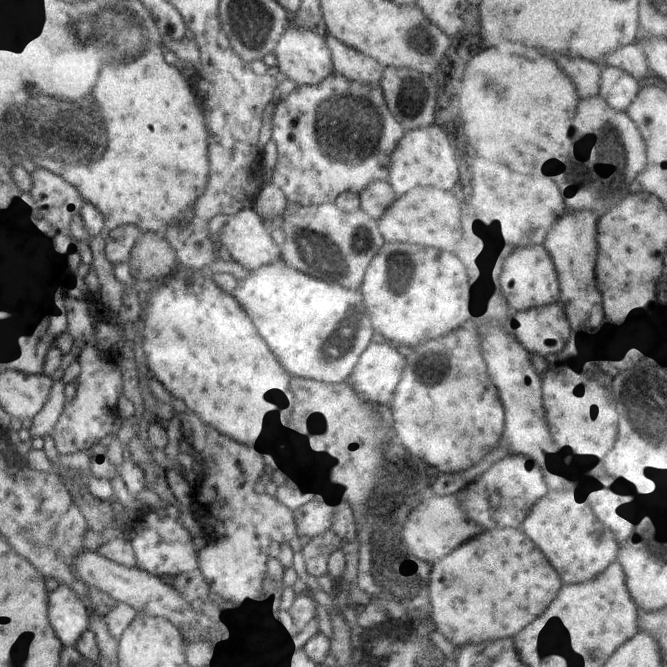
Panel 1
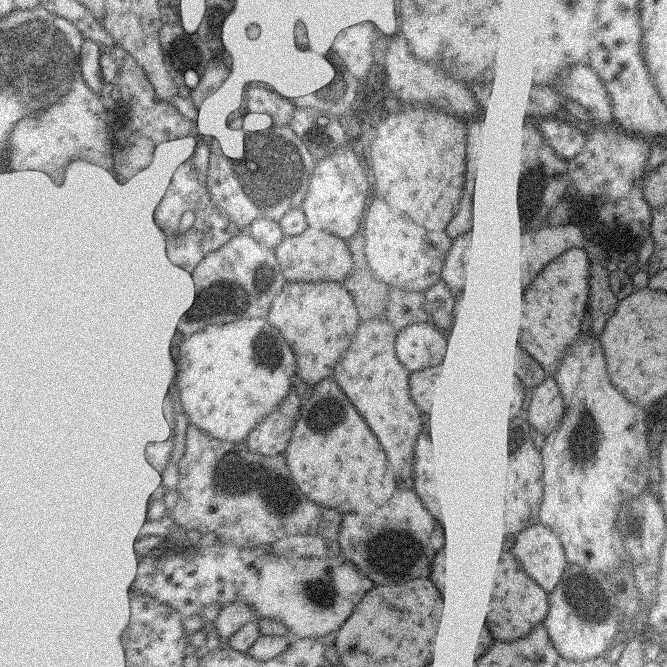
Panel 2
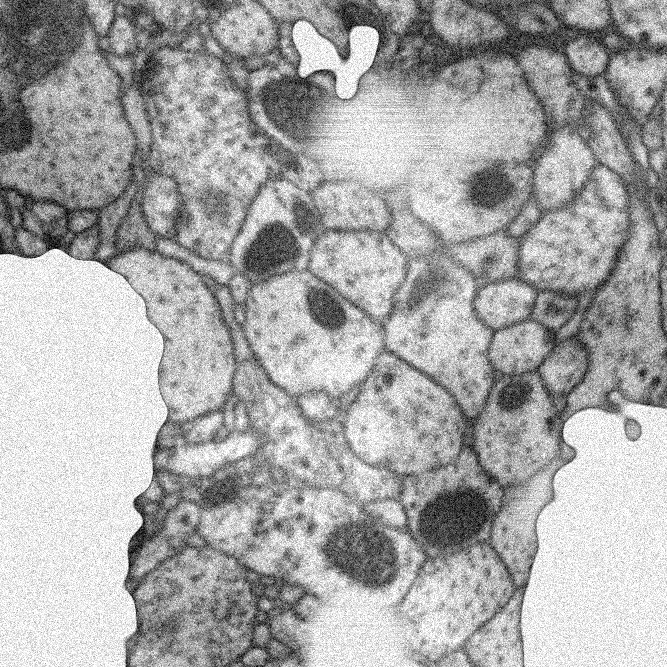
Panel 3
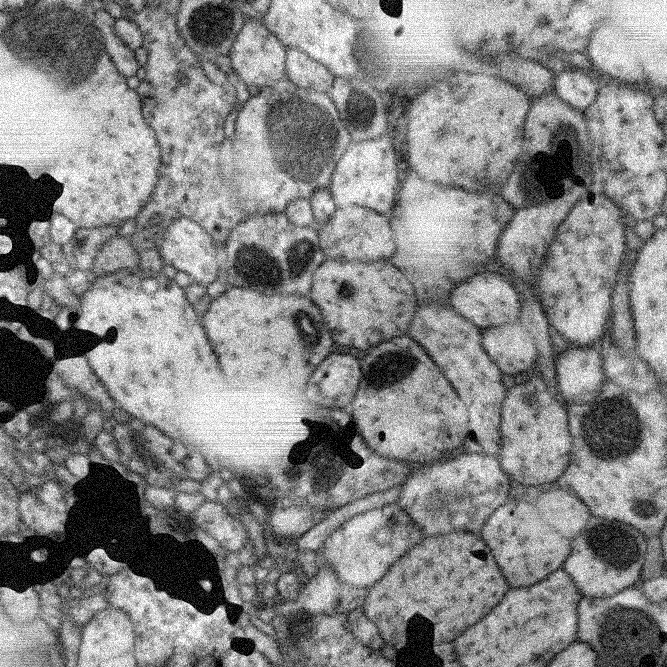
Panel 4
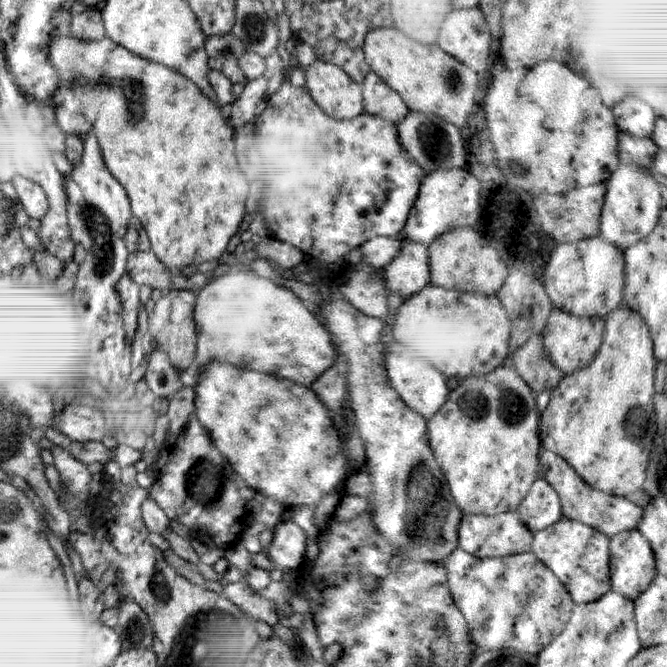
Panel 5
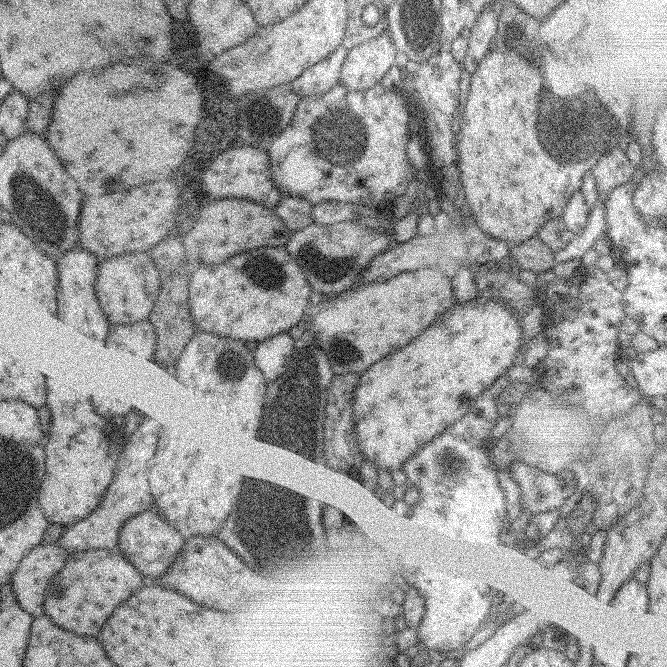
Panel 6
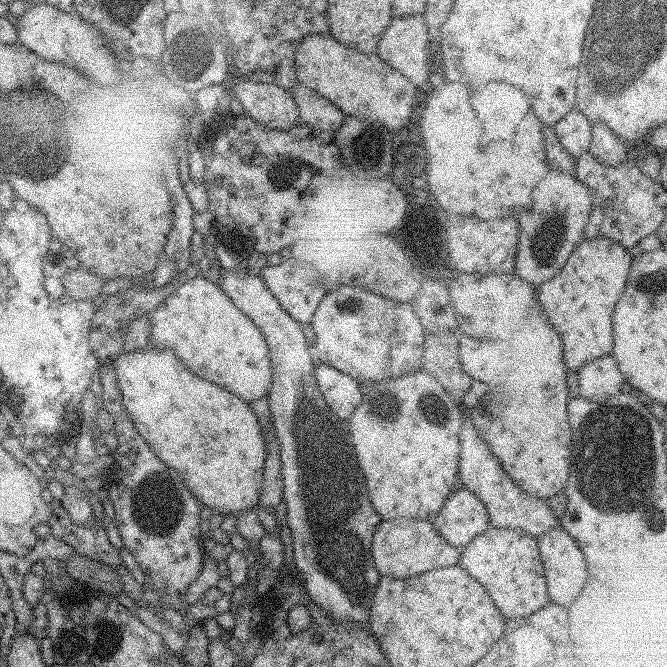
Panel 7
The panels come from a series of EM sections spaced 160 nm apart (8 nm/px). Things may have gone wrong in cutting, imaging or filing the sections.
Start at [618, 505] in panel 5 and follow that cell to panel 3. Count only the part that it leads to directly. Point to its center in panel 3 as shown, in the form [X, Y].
[432, 332]

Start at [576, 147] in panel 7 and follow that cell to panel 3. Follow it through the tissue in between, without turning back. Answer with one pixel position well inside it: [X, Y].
[586, 53]

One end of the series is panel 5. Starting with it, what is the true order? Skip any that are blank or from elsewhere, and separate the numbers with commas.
5, 7, 6, 1, 4, 2, 3

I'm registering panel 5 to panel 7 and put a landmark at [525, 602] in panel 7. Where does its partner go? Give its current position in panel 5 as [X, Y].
[597, 583]

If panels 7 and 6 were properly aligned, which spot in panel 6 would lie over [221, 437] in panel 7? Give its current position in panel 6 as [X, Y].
[382, 409]

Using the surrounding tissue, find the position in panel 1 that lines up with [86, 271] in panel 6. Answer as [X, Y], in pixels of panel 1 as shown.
[566, 255]

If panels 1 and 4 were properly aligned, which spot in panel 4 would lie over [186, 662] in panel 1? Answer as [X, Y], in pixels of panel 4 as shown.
[137, 666]

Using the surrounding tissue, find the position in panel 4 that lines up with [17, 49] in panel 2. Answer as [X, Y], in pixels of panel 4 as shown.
[35, 25]

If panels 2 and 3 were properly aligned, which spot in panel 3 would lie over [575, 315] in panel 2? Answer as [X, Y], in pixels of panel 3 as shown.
[626, 250]

